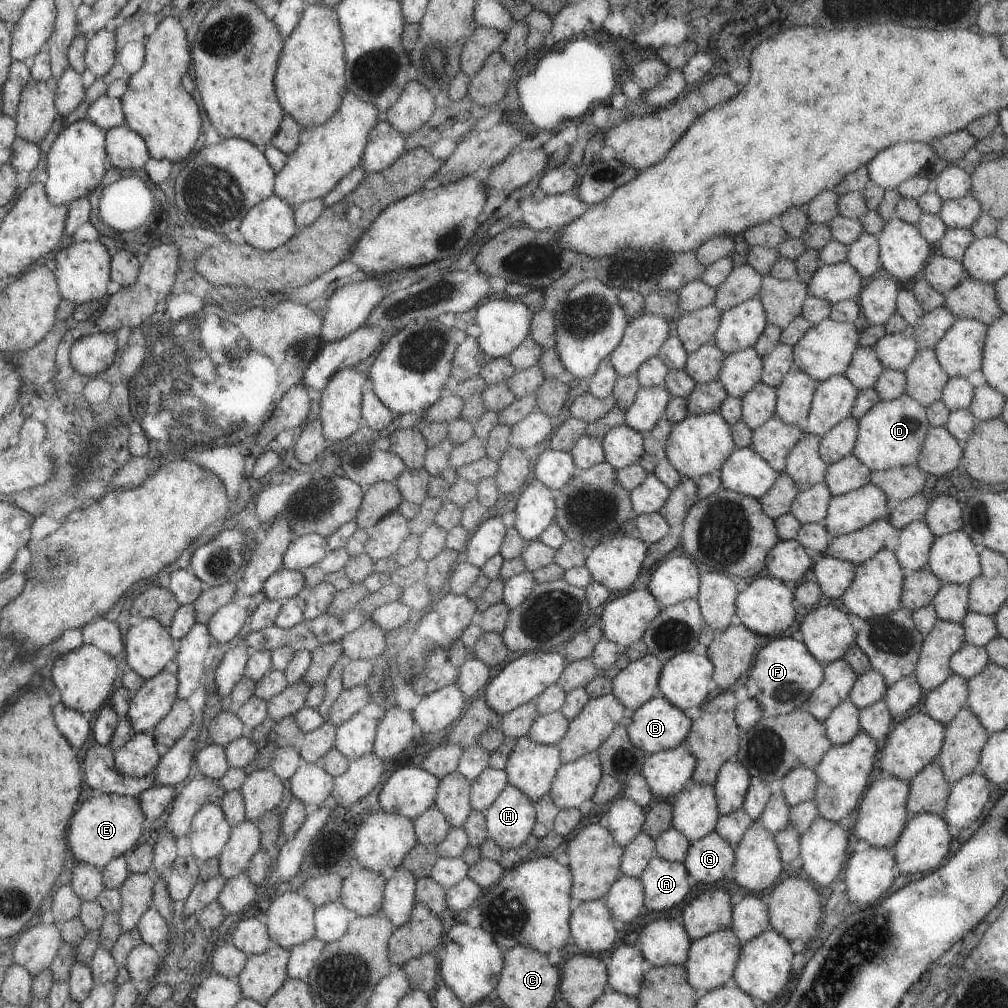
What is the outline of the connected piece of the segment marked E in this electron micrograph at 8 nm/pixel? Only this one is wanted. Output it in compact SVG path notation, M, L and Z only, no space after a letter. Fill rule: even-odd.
M95 793L87 798L73 814L69 828L67 828L67 846L71 854L79 863L85 863L102 869L112 858L121 857L124 852L131 850L137 842L143 829L141 821L144 819L137 798L125 797L113 793Z

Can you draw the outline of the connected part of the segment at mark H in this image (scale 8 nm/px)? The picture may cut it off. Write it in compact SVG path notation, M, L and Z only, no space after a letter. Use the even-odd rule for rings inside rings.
M509 784L483 813L488 837L503 851L523 844L534 823L532 802Z

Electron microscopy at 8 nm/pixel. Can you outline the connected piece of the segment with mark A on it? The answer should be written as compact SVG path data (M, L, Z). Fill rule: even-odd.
M657 856L651 857L638 879L643 889L643 909L646 912L661 912L663 909L676 907L689 894L692 885L682 862L665 860Z

